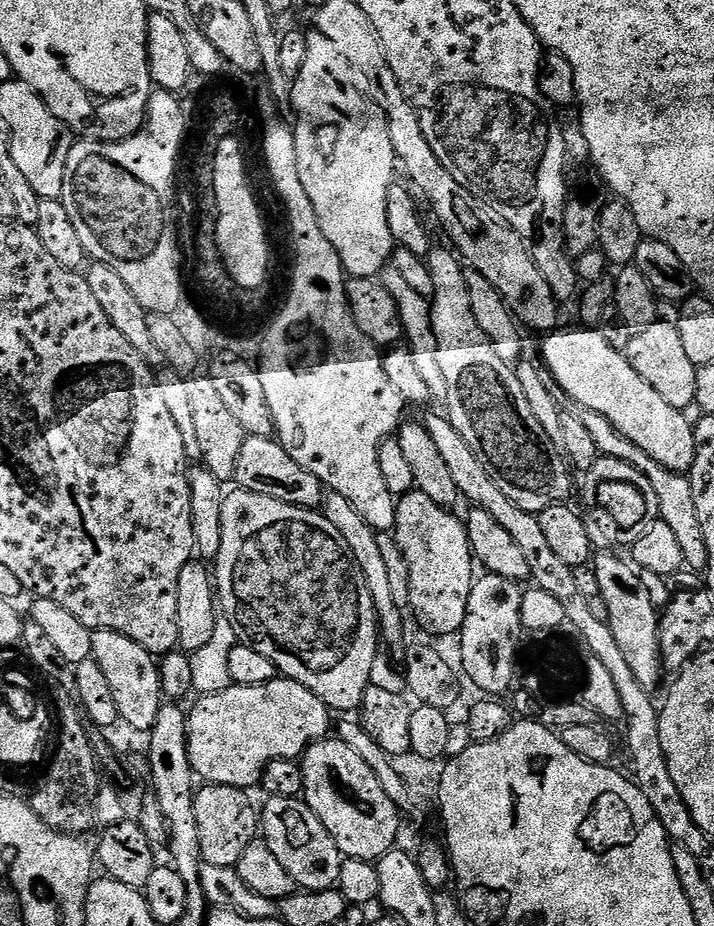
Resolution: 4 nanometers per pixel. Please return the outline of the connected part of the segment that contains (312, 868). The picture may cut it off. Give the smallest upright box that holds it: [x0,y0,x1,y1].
[262,798,345,892]

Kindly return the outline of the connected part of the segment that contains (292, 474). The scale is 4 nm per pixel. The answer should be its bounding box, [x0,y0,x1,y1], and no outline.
[238,435,325,509]

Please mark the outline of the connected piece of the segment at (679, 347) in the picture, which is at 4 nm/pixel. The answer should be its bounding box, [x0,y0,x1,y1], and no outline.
[626,322,698,410]

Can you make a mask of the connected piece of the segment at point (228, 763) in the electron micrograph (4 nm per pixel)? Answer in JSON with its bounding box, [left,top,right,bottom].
[190,678,329,789]

